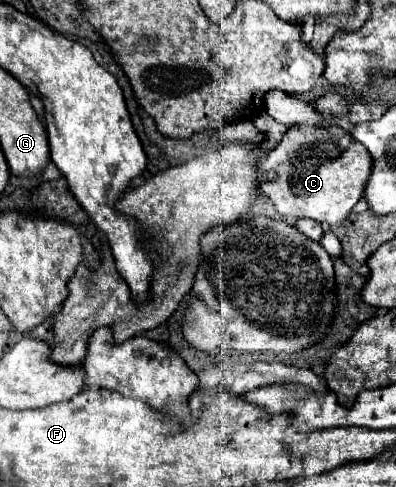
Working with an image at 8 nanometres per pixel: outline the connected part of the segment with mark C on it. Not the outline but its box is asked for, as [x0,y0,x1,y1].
[258,126,374,226]

